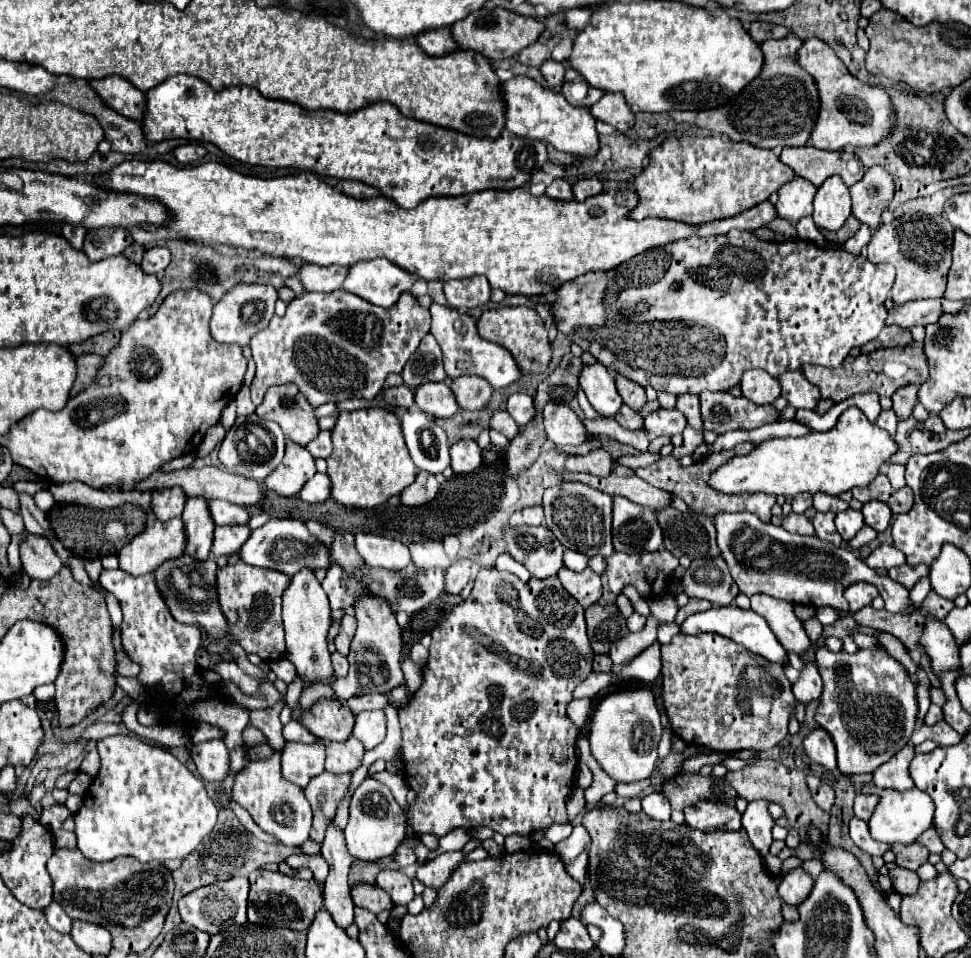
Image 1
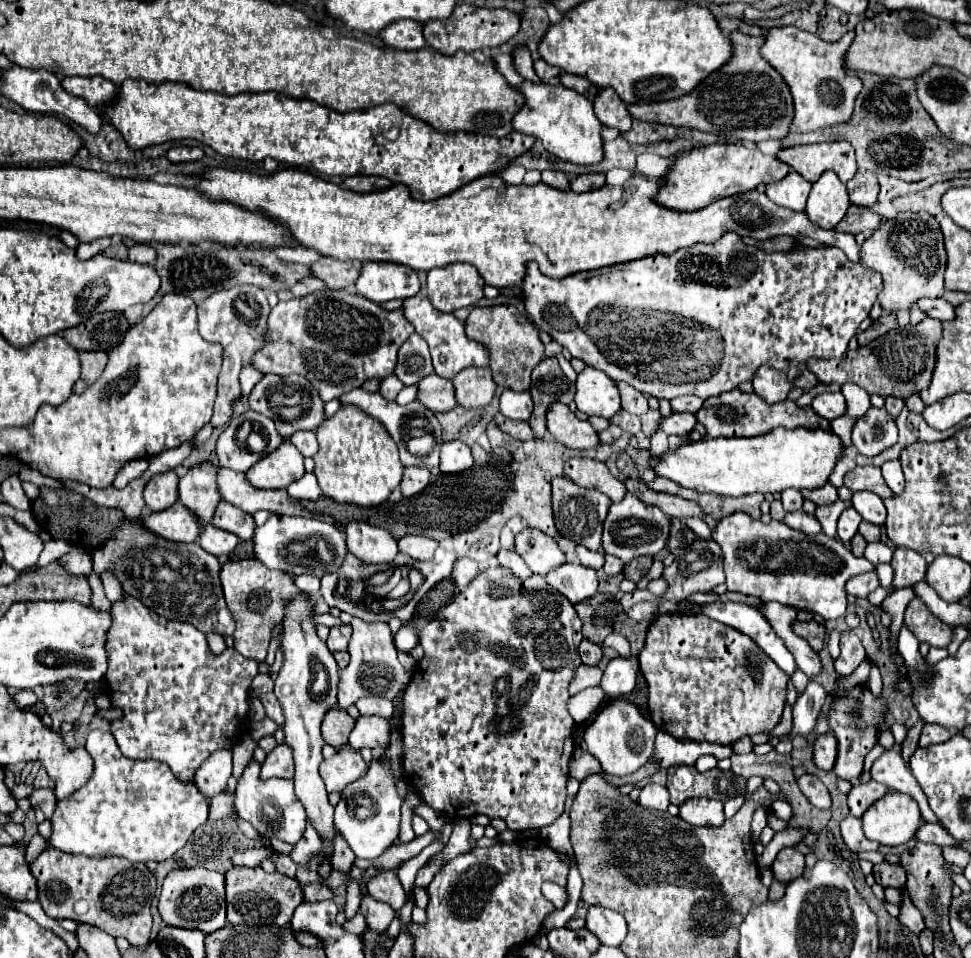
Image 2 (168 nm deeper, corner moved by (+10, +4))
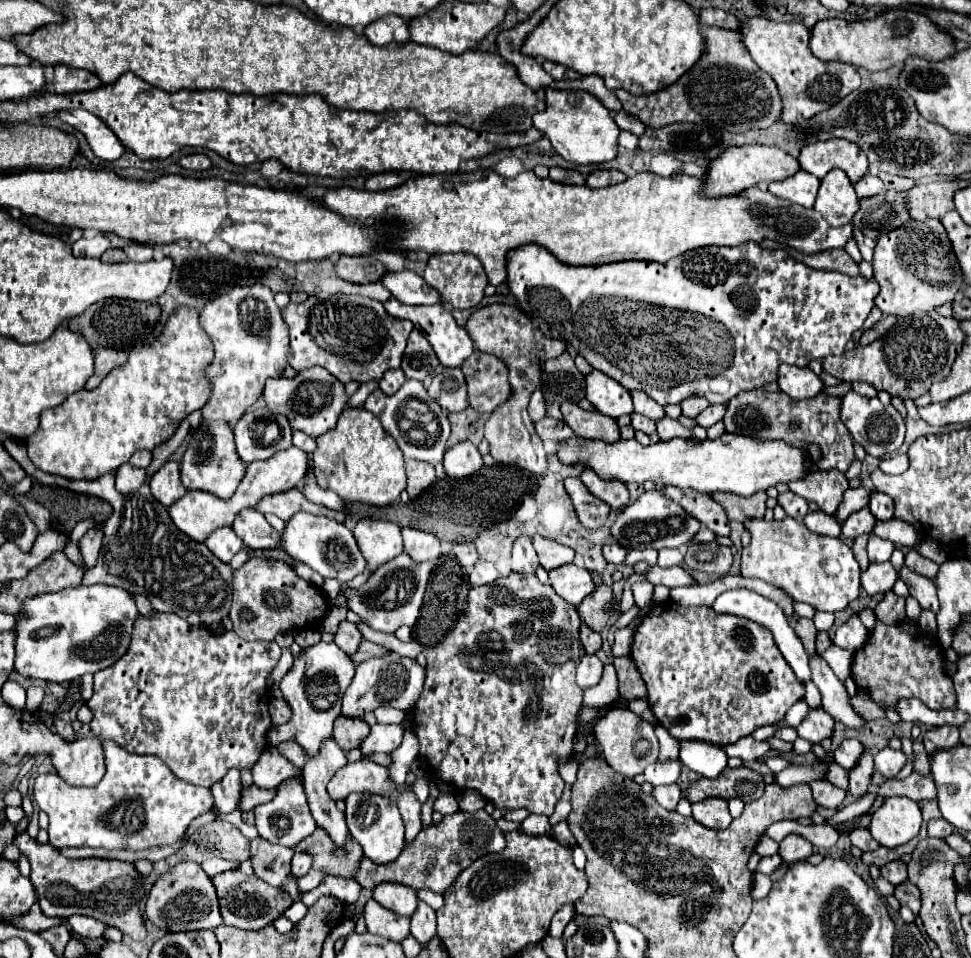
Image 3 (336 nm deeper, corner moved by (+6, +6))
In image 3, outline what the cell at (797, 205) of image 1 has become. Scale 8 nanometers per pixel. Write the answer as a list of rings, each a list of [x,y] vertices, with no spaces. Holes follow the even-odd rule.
[[[799,171],[793,177],[769,183],[769,191],[775,197],[799,203],[803,207],[813,207],[817,189],[819,189],[819,179],[807,171]]]

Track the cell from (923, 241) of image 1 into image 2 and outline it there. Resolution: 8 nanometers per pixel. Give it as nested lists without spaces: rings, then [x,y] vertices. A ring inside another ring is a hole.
[[[899,213],[895,219],[883,221],[861,245],[861,263],[875,269],[883,277],[883,291],[879,293],[879,305],[895,313],[899,309],[911,309],[921,297],[943,295],[943,273],[947,255],[943,247],[943,233],[939,223],[929,213]]]

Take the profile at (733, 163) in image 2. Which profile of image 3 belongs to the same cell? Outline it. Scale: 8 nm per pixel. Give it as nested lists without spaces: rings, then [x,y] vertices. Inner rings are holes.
[[[743,145],[743,147],[727,147],[719,157],[711,159],[707,173],[703,177],[701,195],[705,197],[723,197],[741,193],[759,181],[781,181],[799,171],[799,163],[795,157],[789,157],[785,151],[777,147],[765,145]]]

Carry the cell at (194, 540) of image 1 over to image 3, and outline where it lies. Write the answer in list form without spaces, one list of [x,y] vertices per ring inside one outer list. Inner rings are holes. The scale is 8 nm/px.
[[[203,419],[201,427],[193,431],[185,457],[181,461],[181,483],[185,485],[185,489],[193,489],[193,491],[197,489],[217,495],[219,499],[229,499],[235,493],[237,485],[241,483],[243,475],[245,475],[245,465],[235,453],[231,425]]]

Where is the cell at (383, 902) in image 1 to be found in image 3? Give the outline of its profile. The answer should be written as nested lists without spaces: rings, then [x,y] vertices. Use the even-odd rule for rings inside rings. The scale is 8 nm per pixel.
[[[369,899],[365,903],[365,921],[369,933],[379,937],[401,941],[405,935],[409,935],[409,917],[385,909],[375,899]]]

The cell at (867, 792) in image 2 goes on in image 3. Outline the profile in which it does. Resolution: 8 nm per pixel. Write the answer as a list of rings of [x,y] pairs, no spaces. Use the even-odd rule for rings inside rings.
[[[911,773],[905,779],[887,779],[885,783],[881,783],[877,787],[877,797],[909,797],[913,801],[923,801],[923,799],[935,799],[937,791],[935,791],[935,783],[931,777],[921,777],[919,773]]]

